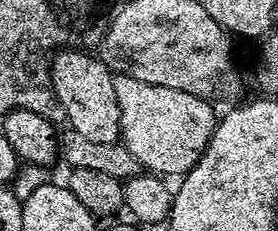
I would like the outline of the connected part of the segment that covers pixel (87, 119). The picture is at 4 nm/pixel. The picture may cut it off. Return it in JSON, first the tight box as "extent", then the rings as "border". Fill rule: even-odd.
{"extent":[49,48,120,144],"border":[[[66,48],[52,55],[49,71],[53,91],[65,113],[65,122],[72,130],[94,144],[111,144],[120,139],[119,99],[115,96],[115,74],[108,62],[102,62],[96,53]]]}

